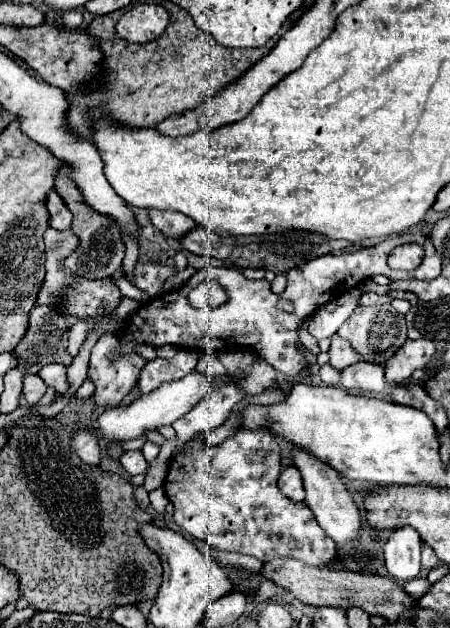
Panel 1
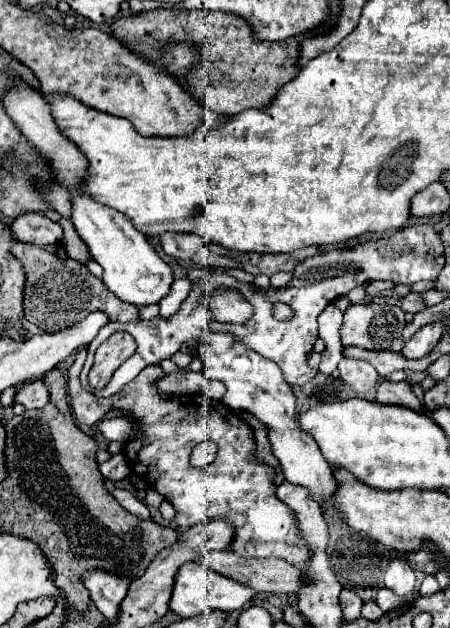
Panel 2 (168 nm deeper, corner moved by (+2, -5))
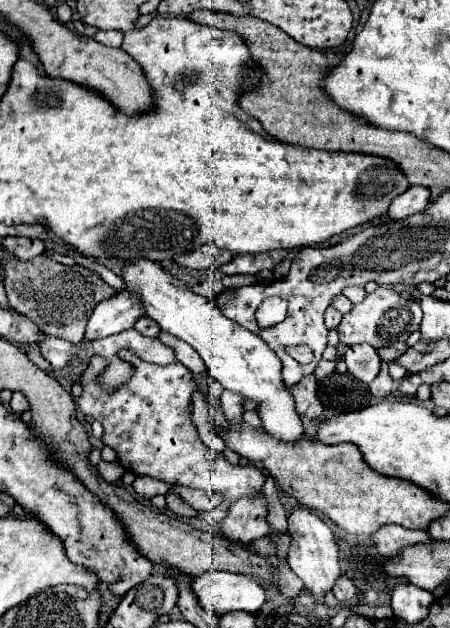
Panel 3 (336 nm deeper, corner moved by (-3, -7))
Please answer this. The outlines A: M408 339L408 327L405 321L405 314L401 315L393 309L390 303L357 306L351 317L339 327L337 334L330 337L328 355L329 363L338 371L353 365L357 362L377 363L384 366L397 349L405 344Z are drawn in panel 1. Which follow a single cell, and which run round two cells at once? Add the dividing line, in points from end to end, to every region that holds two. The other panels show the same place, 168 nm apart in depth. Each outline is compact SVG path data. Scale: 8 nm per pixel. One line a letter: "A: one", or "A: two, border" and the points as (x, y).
A: two, border (336, 334), (344, 338), (366, 361)

